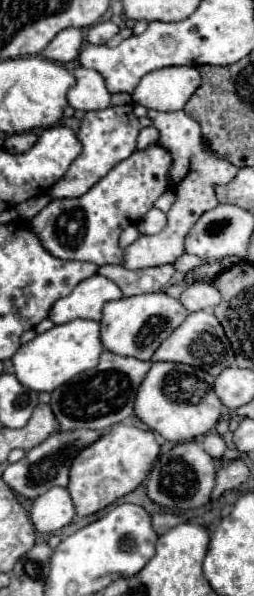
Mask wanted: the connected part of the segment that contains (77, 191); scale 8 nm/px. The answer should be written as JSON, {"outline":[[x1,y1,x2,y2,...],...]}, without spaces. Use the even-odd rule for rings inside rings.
{"outline":[[130,105,108,107,108,109,102,109,102,111,88,111,86,117,80,123,78,133,76,133,78,141,82,143,82,153,72,161,72,165,66,171,66,175,62,179,58,179,48,189,48,195,52,199,68,199,68,197,84,195,112,167,116,167,120,161,128,159,134,153,138,131,140,131,138,117,132,113]]}

